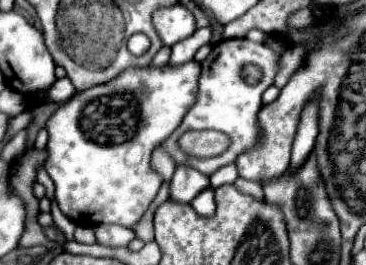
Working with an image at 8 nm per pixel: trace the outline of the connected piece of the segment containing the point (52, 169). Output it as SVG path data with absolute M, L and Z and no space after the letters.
M186 62L184 66L164 66L164 68L142 68L142 72L122 72L122 76L118 76L118 80L112 80L110 84L102 84L100 88L90 88L86 92L76 92L64 106L60 106L58 112L52 114L52 118L48 120L46 128L50 134L48 140L48 160L46 160L46 172L52 178L54 186L56 186L56 202L58 208L76 224L80 226L98 226L98 224L120 224L126 228L132 228L140 216L146 212L150 200L154 200L160 184L162 184L162 176L158 172L152 170L150 166L150 156L152 150L156 146L160 146L182 122L182 118L186 116L186 112L192 108L192 104L196 102L198 96L198 78L200 78L200 64L198 62Z

